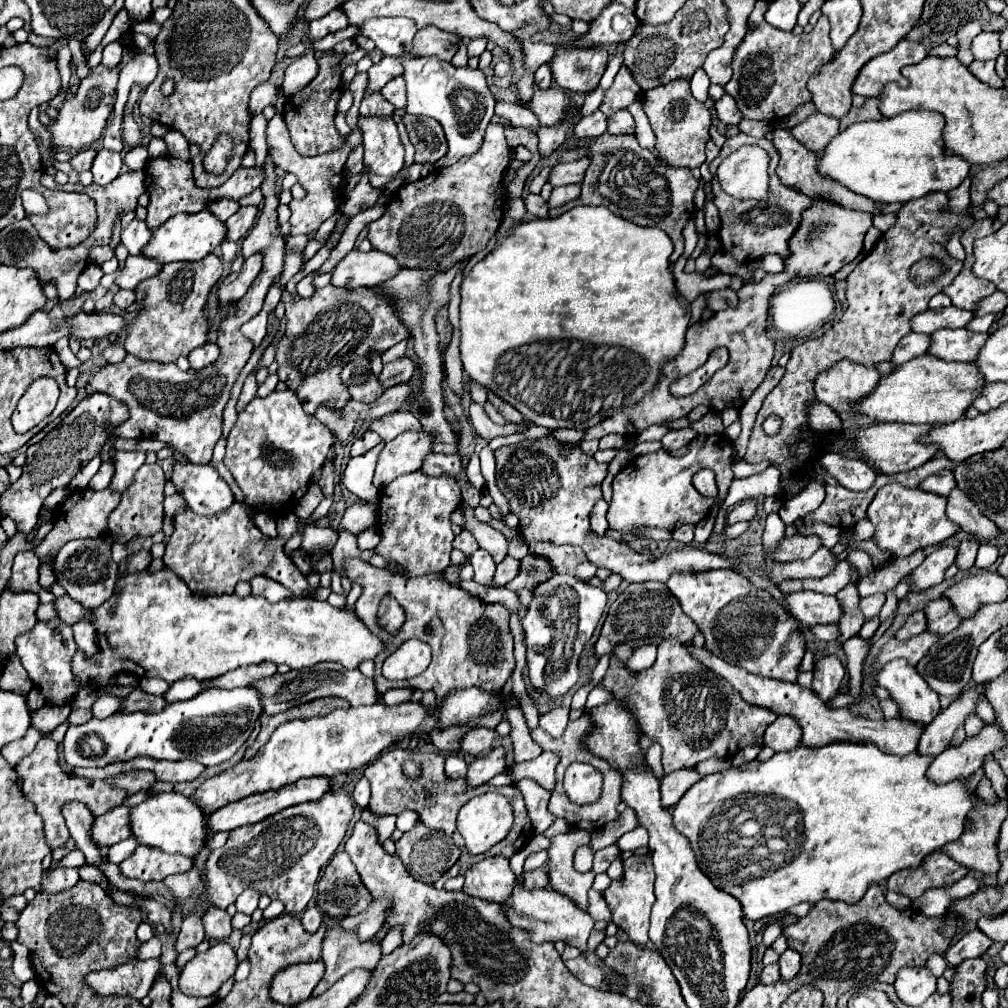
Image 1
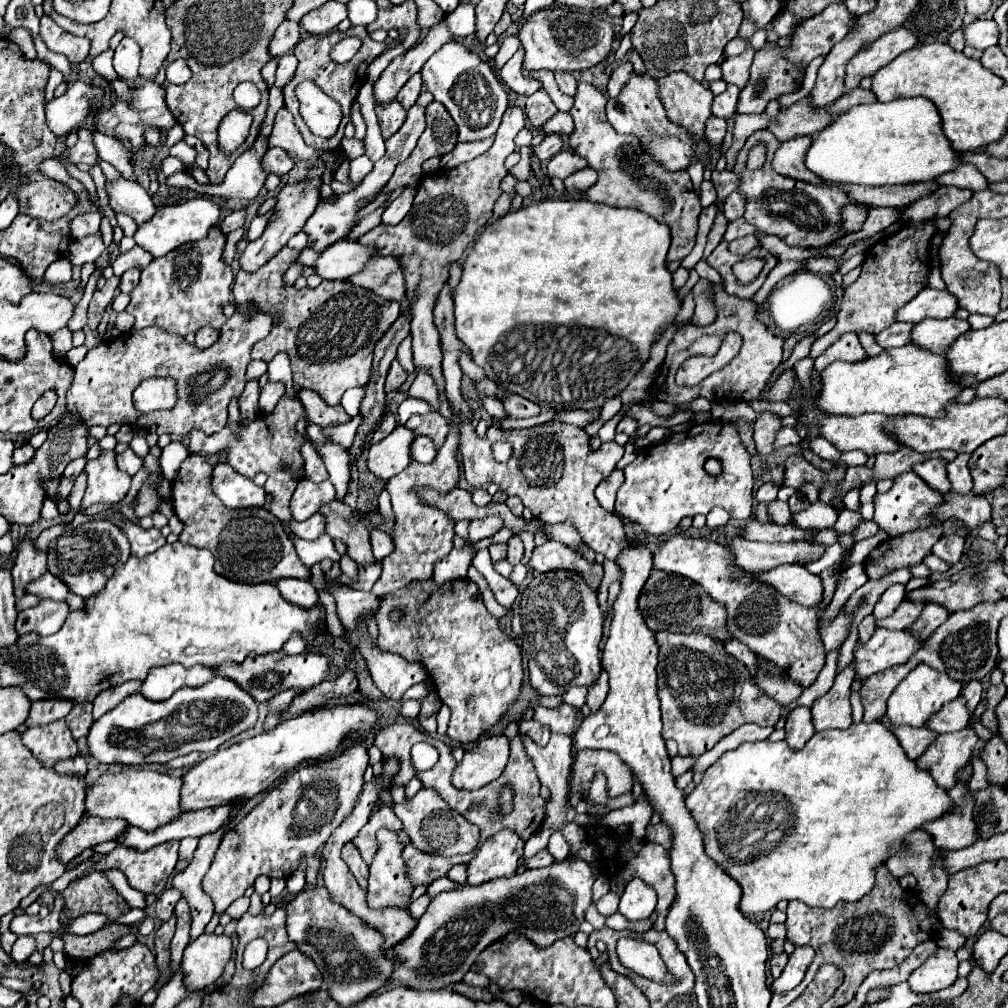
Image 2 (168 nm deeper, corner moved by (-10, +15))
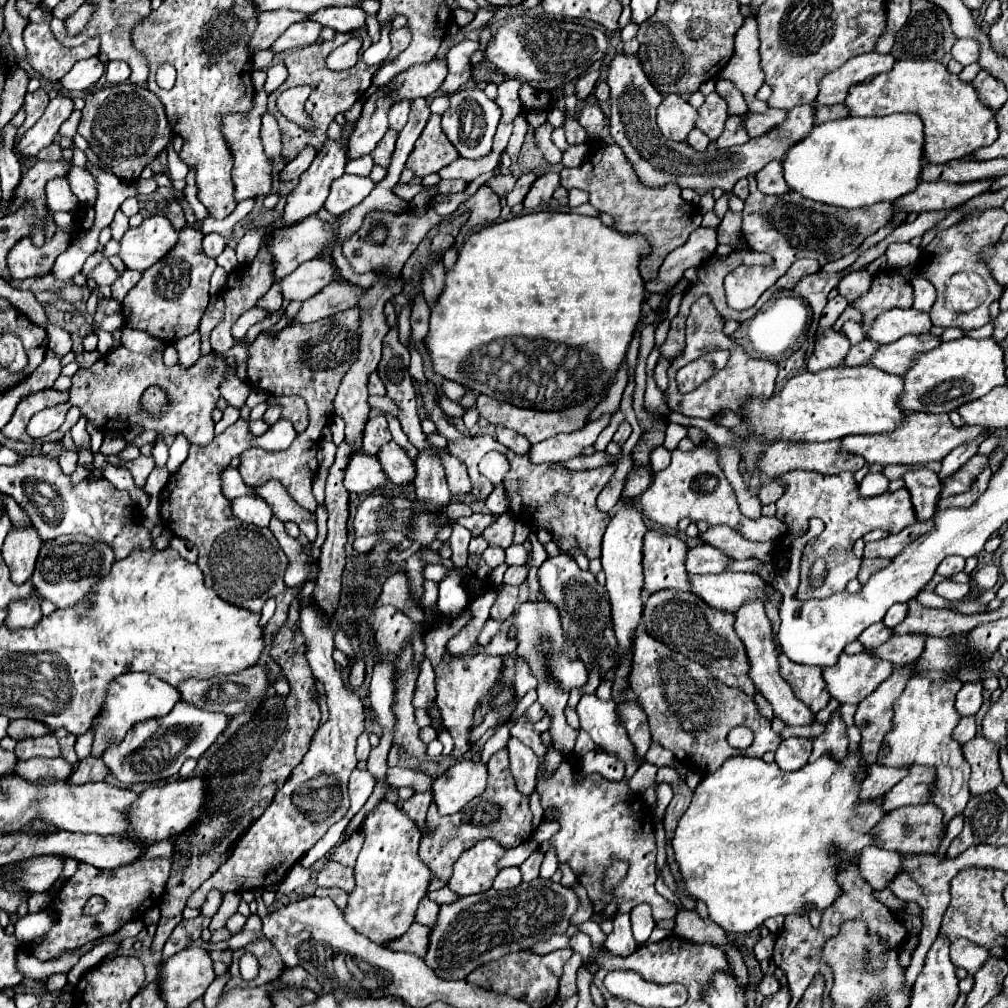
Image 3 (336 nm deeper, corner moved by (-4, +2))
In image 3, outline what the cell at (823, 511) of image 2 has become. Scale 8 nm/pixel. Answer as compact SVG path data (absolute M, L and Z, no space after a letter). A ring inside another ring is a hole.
M704 445L692 451L672 451L670 465L662 471L650 471L650 487L634 497L632 505L662 529L676 529L678 521L688 517L692 523L706 521L708 525L728 525L750 541L776 541L780 533L788 533L788 527L778 517L760 517L752 521L740 513L736 493L722 473L718 457L718 449Z

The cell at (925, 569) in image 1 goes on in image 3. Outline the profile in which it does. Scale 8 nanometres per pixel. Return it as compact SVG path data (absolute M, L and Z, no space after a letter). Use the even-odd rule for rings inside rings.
M952 555L952 557L946 557L946 559L942 559L942 563L938 565L938 569L936 569L936 573L938 575L942 575L942 577L952 577L952 575L956 575L956 573L960 573L962 569L964 569L964 557L958 557L958 555Z

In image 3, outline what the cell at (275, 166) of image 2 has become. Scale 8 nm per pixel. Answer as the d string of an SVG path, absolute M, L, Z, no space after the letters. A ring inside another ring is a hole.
M312 147L304 149L296 159L292 159L292 161L282 169L280 179L282 179L282 181L294 181L294 179L298 179L298 177L308 169L308 165L312 163L314 157L316 157L316 149L312 149Z

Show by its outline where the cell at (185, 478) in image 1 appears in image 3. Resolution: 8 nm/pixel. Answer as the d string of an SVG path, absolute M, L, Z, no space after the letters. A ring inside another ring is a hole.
M252 495L230 499L230 511L240 521L254 523L256 527L268 527L270 517L272 517L270 505L262 497L252 497Z

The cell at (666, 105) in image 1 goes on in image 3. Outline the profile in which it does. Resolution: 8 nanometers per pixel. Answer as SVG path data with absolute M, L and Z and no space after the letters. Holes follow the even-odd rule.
M678 93L666 95L658 107L658 127L662 135L672 141L686 141L696 119L698 111Z

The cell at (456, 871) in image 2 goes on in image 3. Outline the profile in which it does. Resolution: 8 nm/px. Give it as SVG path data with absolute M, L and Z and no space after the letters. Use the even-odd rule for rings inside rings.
M444 885L442 889L438 889L438 891L430 893L428 897L432 897L432 901L436 901L438 905L442 905L442 903L452 903L458 895L456 895L456 893L452 893L452 889L450 889L448 885Z

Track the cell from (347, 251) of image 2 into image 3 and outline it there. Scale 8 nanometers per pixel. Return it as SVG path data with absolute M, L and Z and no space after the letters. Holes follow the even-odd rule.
M324 259L308 261L308 265L300 265L296 273L282 279L282 295L288 301L306 301L330 285L336 279L336 271L338 269Z

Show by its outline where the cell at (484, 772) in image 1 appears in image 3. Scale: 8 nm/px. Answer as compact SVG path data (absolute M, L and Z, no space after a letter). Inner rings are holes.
M460 759L444 775L440 775L434 785L434 801L442 815L452 815L460 811L470 799L484 793L488 785L488 765L482 761Z

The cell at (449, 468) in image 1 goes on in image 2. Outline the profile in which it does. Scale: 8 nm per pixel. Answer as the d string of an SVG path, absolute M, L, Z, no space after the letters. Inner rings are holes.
M426 436L414 438L414 444L410 446L410 452L412 452L410 458L412 458L414 462L422 462L422 464L432 462L434 456L436 456L436 448L434 448L432 440L426 438Z

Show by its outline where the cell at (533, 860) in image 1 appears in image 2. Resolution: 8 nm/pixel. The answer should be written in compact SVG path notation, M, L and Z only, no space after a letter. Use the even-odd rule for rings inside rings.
M554 832L548 842L548 852L556 860L566 860L566 856L570 856L570 844L564 840L564 836L560 832Z

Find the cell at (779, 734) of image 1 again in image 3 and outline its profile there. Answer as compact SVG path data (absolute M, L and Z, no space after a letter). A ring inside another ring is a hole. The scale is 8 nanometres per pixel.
M790 737L780 743L776 749L776 763L782 771L796 771L808 763L812 751L812 739Z

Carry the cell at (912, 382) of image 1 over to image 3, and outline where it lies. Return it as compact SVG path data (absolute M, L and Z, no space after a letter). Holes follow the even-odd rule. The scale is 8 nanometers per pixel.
M842 365L820 373L806 371L792 377L768 403L750 399L744 419L750 421L756 435L776 441L832 441L846 435L888 435L904 421L904 411L898 405L902 389L902 375L884 373L874 365Z

